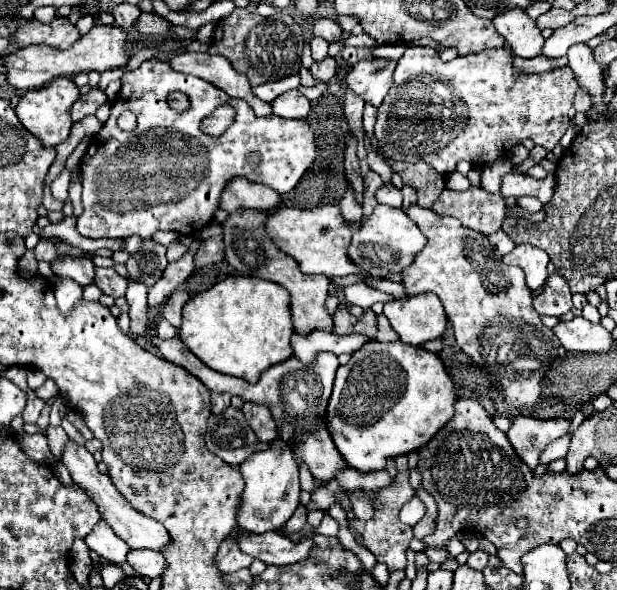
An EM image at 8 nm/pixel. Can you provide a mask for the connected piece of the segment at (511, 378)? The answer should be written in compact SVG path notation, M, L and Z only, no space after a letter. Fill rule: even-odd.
M411 204L407 208L409 218L421 228L427 236L427 246L415 256L415 262L401 272L403 286L409 296L421 292L435 292L447 312L449 322L453 324L455 340L465 354L469 354L477 364L481 364L493 382L501 388L501 394L513 408L527 408L539 400L541 380L547 372L547 366L557 358L557 338L553 330L541 326L541 318L531 306L531 290L525 284L525 274L517 266L507 266L501 260L501 254L495 254L495 248L489 244L487 236L477 230L465 228L457 218L443 218L433 210Z

